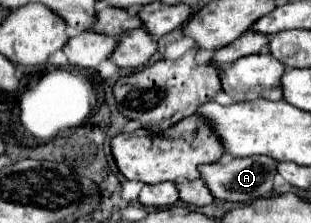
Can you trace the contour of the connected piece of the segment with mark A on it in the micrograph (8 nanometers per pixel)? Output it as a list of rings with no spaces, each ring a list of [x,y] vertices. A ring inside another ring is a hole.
[[[253,155],[253,157],[235,157],[233,161],[221,165],[221,163],[211,163],[199,167],[201,177],[205,179],[207,187],[215,195],[215,199],[221,201],[253,201],[259,197],[267,197],[273,191],[273,177],[277,173],[277,163],[271,157],[265,155]]]

